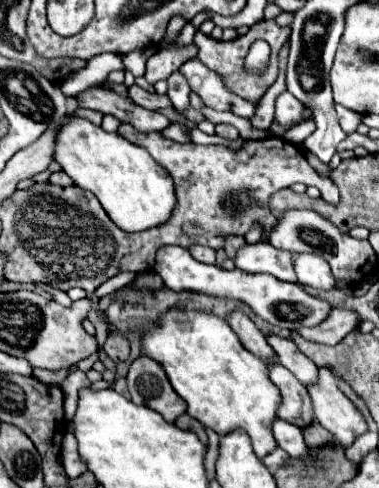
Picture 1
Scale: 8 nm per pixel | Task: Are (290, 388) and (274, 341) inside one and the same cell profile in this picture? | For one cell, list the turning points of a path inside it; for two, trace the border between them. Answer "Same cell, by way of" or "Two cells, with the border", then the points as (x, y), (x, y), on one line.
Two cells, with the border (278, 362), (281, 363), (287, 370), (290, 370), (295, 375), (295, 378), (297, 378), (297, 380), (301, 382), (301, 384), (304, 384), (307, 387)

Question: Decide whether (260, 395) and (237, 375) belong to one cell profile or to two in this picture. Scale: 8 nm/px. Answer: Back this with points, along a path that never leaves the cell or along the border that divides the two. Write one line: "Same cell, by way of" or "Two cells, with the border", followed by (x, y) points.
Same cell, by way of (249, 382)

